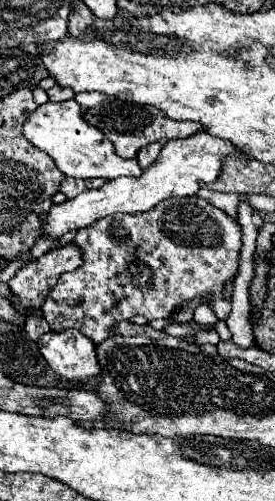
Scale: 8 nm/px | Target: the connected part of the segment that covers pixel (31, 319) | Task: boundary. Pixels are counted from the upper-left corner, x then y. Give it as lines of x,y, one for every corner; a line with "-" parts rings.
29,315
29,317
25,319
25,331
27,331
27,335
29,335
33,341
39,341
39,337
41,337
43,333
51,331
51,327
47,325
47,321
45,321
43,317
39,317
39,315

